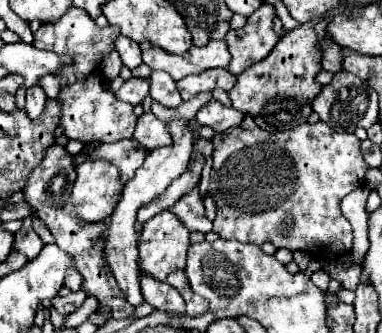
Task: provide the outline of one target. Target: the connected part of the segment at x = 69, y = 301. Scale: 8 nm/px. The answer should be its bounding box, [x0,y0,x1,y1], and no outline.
[51,290,87,316]

